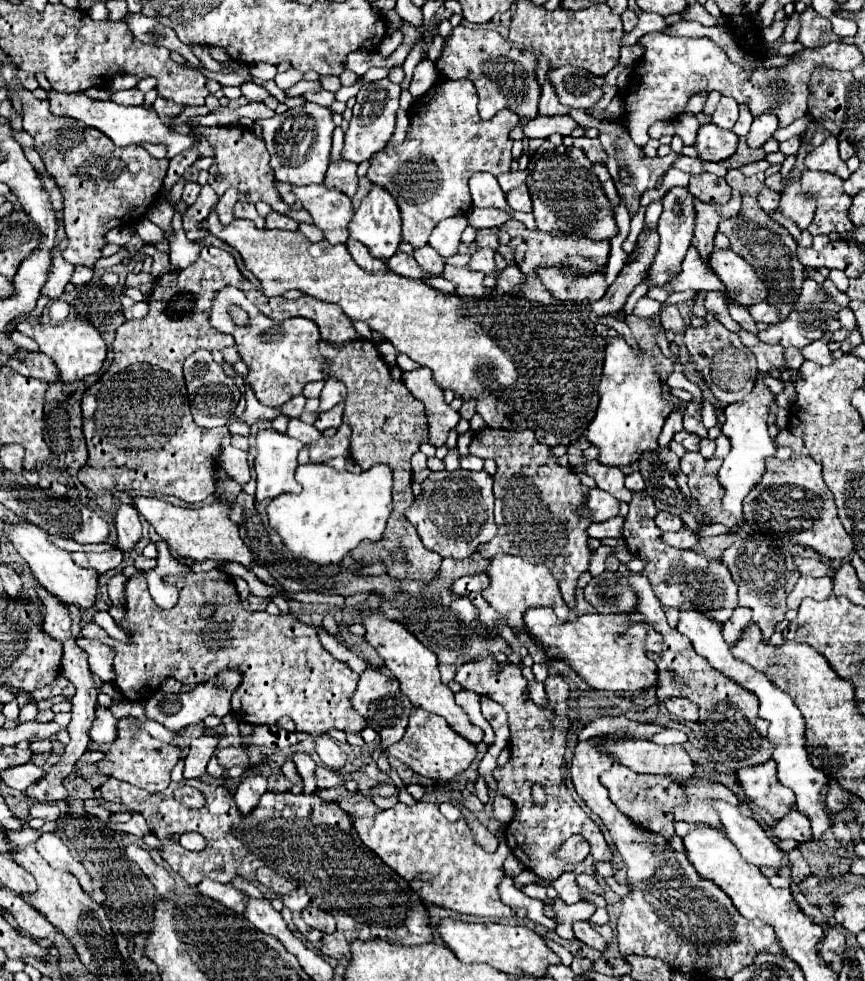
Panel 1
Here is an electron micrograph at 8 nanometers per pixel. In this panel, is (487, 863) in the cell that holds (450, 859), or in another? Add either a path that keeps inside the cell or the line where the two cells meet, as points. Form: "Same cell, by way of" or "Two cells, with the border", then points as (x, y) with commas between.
Same cell, by way of (468, 864)

